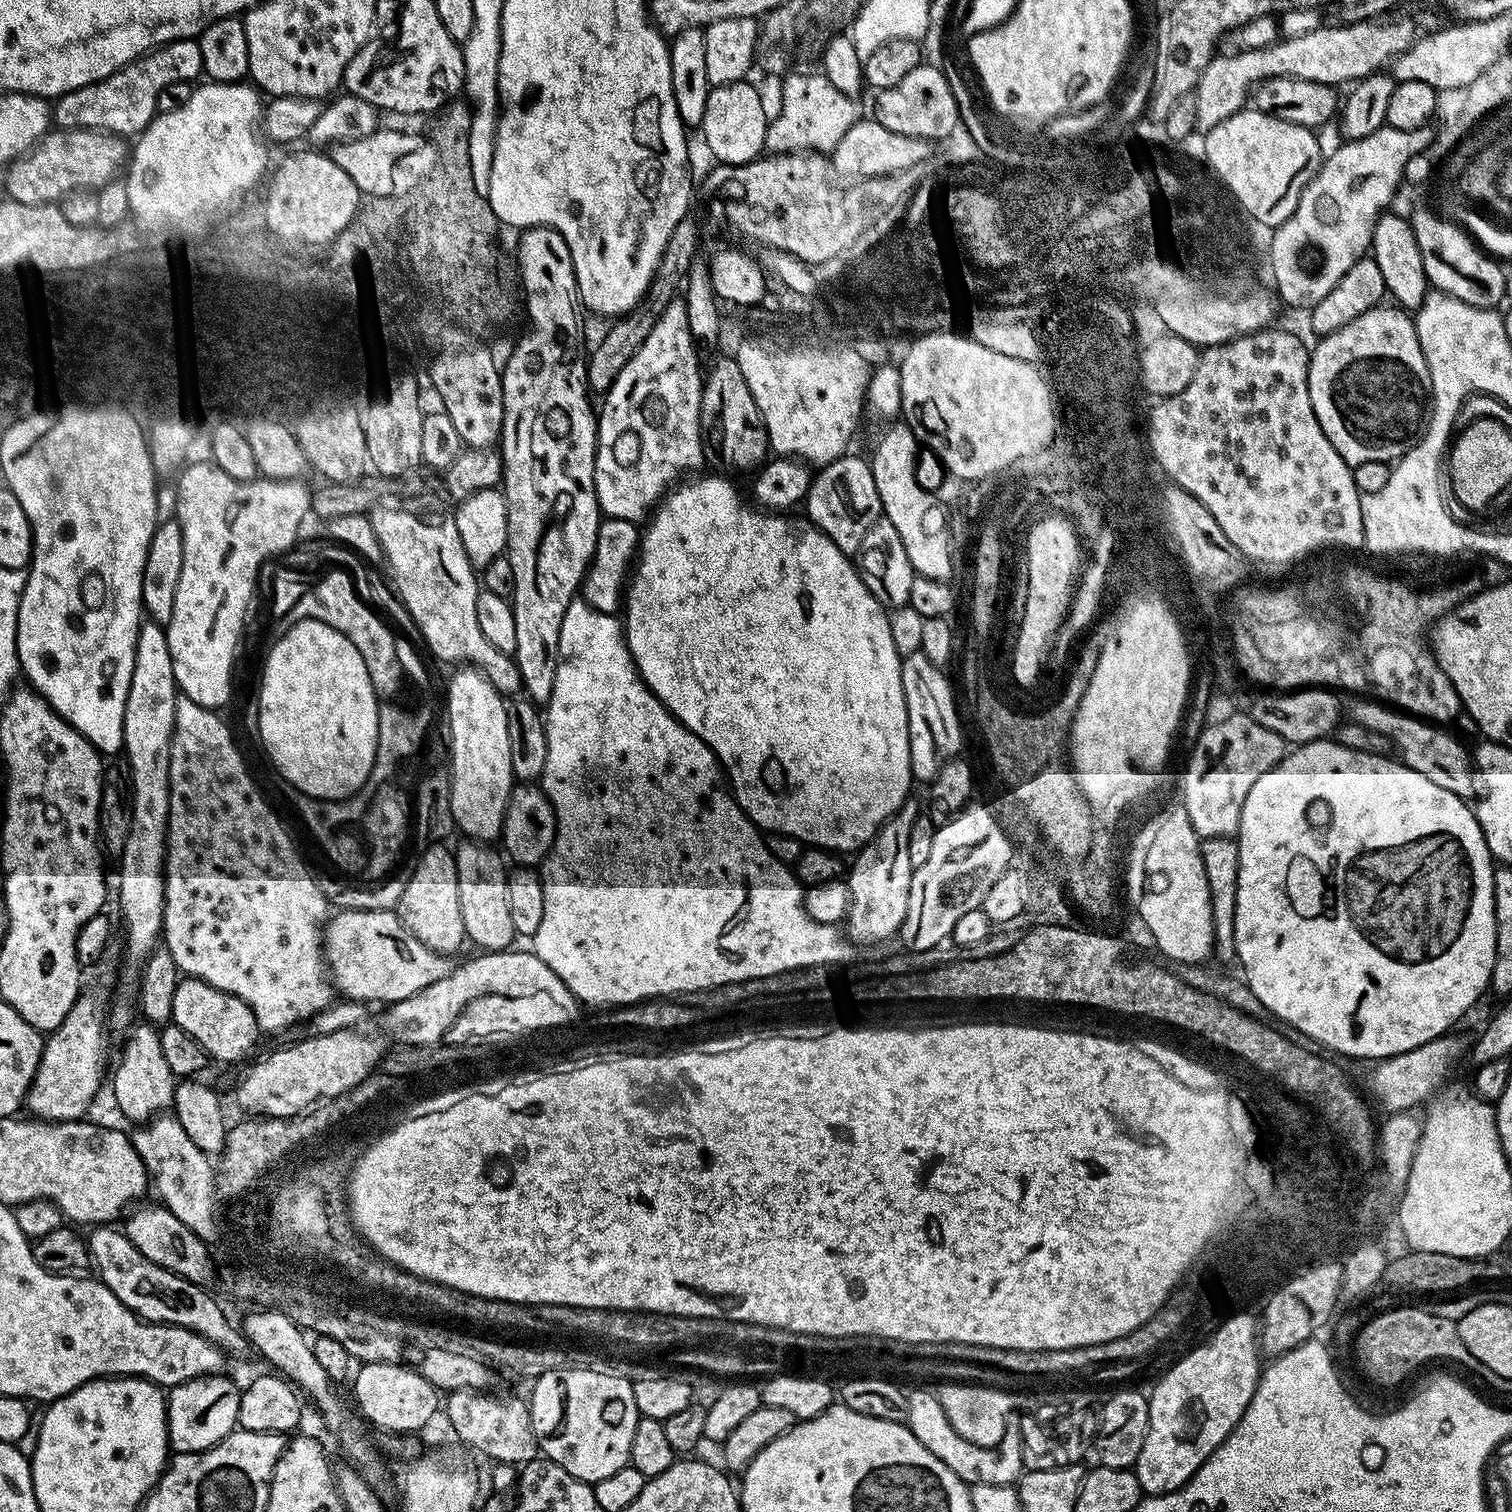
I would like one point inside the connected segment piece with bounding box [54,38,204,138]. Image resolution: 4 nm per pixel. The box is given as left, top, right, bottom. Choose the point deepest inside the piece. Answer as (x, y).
(124, 103)

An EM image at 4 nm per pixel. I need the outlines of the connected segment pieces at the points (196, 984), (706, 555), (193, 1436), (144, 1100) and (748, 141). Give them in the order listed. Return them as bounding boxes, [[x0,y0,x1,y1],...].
[[171,979,261,1064],[622,475,914,854],[167,1374,242,1453],[111,1022,178,1122],[702,80,770,164]]

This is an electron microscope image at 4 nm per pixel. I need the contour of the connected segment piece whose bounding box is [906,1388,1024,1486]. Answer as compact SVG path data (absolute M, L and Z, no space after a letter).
M920 1388L917 1392L909 1391L908 1397L908 1429L938 1458L938 1462L946 1462L954 1474L963 1480L965 1484L1010 1484L1015 1485L1022 1475L1024 1468L1024 1443L1020 1441L1020 1420L1009 1418L1005 1424L1005 1434L997 1445L983 1448L968 1442L960 1437L947 1421L946 1411L939 1404L939 1398L935 1391L927 1392Z

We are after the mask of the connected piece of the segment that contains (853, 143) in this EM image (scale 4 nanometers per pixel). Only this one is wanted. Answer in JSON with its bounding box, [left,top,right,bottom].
[830,118,934,178]

